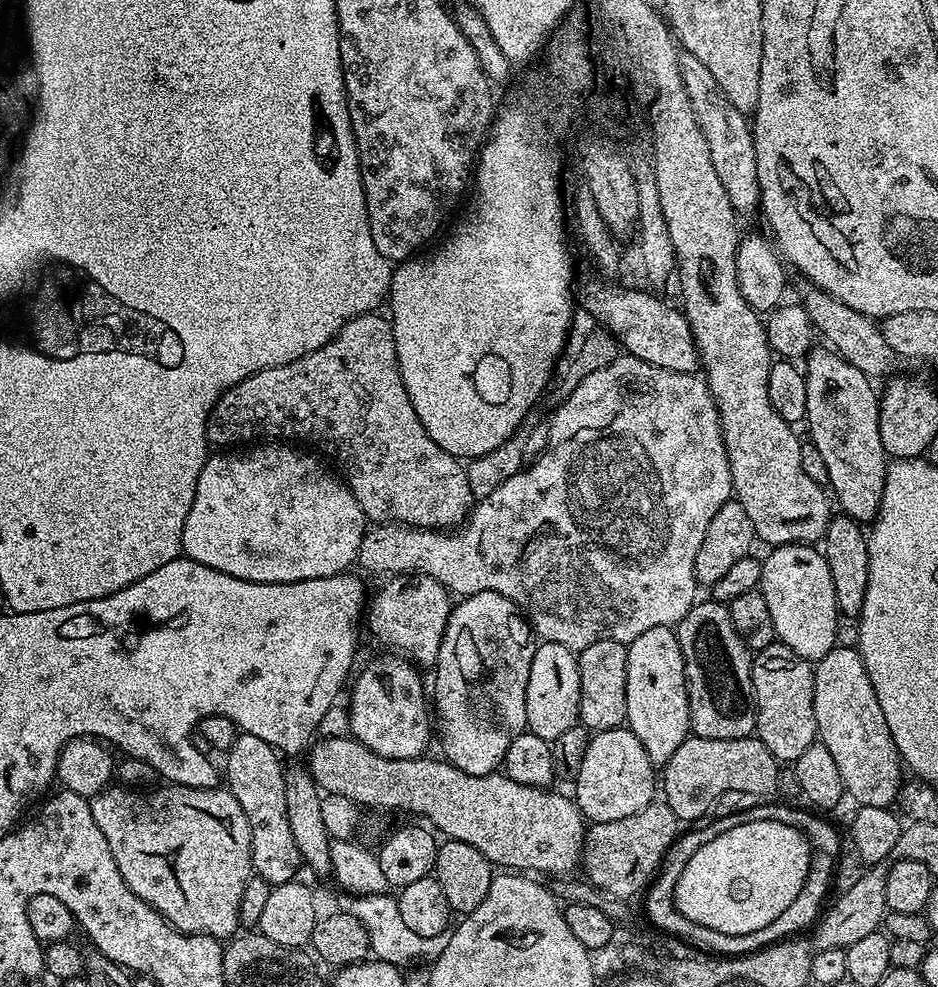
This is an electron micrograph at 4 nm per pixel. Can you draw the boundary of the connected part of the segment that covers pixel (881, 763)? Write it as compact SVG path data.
M837 646L830 650L830 654L815 661L814 718L819 743L824 744L834 757L838 774L842 774L845 793L849 797L853 796L857 800L855 803L860 806L869 804L879 808L892 808L897 803L902 787L902 761L894 746L894 738L890 738L890 726L886 726L882 706L878 706L878 694L874 694L874 686L870 686L870 674L866 674L866 666L855 647Z

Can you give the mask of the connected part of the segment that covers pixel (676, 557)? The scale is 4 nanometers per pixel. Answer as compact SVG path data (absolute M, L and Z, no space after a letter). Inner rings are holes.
M621 354L614 362L582 378L574 392L565 401L557 403L554 409L556 412L554 410L551 413L549 440L540 456L521 468L512 478L502 482L492 494L477 499L463 524L447 532L434 528L410 528L407 524L395 522L377 523L369 527L362 538L359 567L364 567L366 571L380 576L379 578L412 573L430 576L448 589L449 593L460 598L479 592L497 592L520 607L520 611L528 617L533 633L541 641L566 646L577 654L586 650L586 646L594 646L594 642L613 640L627 646L634 638L638 638L638 634L654 630L654 626L672 628L679 624L680 619L698 600L694 562L698 558L702 538L706 538L706 530L710 530L714 514L718 514L724 503L734 496L730 462L720 429L720 412L716 409L707 383L691 372L676 373L674 370L662 369L650 362Z

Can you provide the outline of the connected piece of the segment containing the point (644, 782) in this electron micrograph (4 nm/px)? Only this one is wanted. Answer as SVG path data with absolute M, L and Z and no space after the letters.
M627 726L611 728L605 732L597 732L589 739L586 746L586 758L582 758L582 770L578 770L578 778L574 781L574 799L581 816L592 824L614 822L618 818L630 818L630 814L638 814L646 805L658 796L658 772L650 762L646 750L642 750L642 742Z

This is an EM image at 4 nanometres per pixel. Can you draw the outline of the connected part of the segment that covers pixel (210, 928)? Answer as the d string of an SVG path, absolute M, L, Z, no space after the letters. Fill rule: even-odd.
M174 784L160 786L164 788L158 789L157 792L136 792L140 790L129 790L124 786L116 787L109 786L105 788L97 796L91 797L90 803L94 814L94 822L98 822L98 828L102 830L102 834L106 834L110 854L114 854L118 874L122 874L126 886L130 886L130 890L134 894L138 894L138 898L142 898L158 914L165 916L168 922L173 924L179 932L187 932L190 936L213 936L215 940L221 942L237 935L238 929L241 927L242 890L246 890L246 882L254 875L252 871L252 831L246 814L242 814L242 806L238 806L238 798L234 798L232 792L220 786L214 788L187 788L181 784Z

